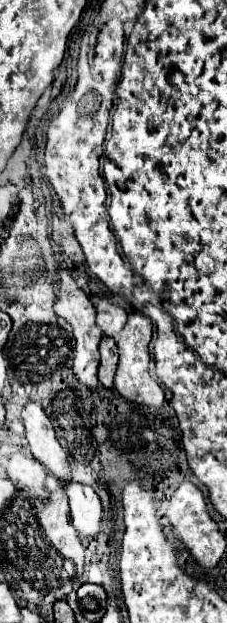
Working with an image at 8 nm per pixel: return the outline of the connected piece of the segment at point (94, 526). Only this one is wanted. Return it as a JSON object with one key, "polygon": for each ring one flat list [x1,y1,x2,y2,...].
{"polygon":[[62,482,62,490,68,498,74,528,80,536,96,536,102,526,102,504,92,486,78,482]]}

